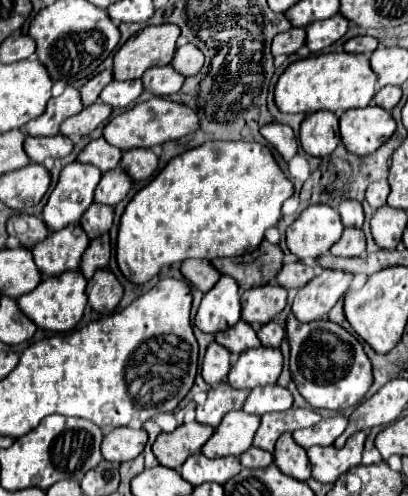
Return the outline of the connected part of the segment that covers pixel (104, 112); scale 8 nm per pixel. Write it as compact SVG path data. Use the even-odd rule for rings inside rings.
M96 101L90 107L84 107L78 115L68 117L62 125L60 125L60 133L66 137L82 137L82 135L90 135L100 123L104 123L112 113L112 107Z

